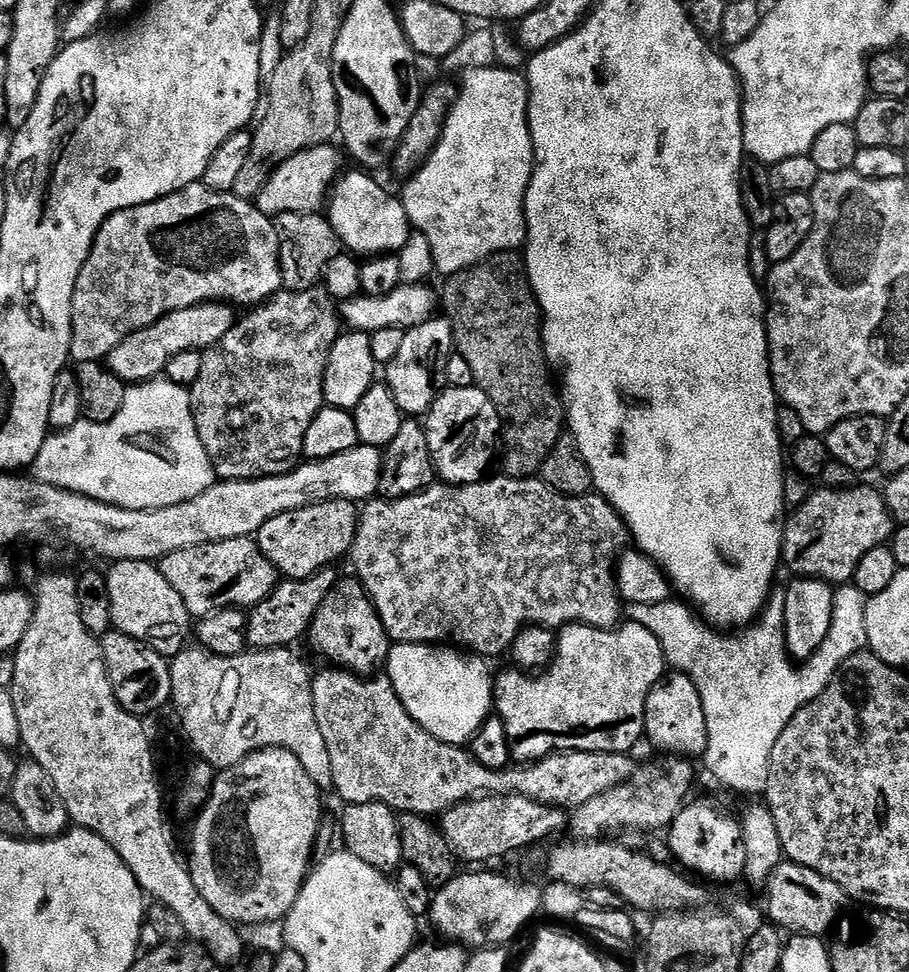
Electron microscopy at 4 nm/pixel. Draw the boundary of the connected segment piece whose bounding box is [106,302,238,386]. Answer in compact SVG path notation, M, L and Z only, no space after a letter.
M213 302L190 306L186 310L174 310L166 314L158 322L154 322L146 330L138 330L130 334L106 357L108 369L125 385L143 384L145 380L155 380L164 371L164 367L178 354L207 350L222 338L236 325L238 312L233 305L227 302Z

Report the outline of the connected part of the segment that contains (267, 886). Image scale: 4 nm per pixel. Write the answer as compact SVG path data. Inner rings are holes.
M264 748L261 752L251 752L242 762L234 766L217 771L212 781L212 792L208 796L203 808L195 817L196 825L192 828L192 853L186 856L188 873L194 878L194 886L198 886L198 894L210 902L210 906L222 918L229 920L231 924L245 926L244 924L272 924L275 920L280 920L288 911L296 908L296 899L302 890L304 881L309 879L308 863L314 860L313 848L316 844L316 835L319 830L319 820L322 813L320 806L320 796L322 790L306 774L302 762L294 754L290 754L285 748Z

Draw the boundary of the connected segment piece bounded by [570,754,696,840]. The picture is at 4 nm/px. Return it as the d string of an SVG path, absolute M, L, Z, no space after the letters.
M668 754L660 759L664 760L658 761L657 764L641 763L625 784L614 786L614 790L606 790L606 794L598 794L598 798L590 798L590 802L575 809L570 816L571 835L581 840L598 840L605 835L603 832L616 832L619 828L637 828L640 832L668 829L689 799L688 791L696 780L696 772L692 769L693 761L683 756Z

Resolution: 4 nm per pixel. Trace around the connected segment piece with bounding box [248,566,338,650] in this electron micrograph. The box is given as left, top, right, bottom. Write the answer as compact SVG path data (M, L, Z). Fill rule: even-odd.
M329 566L305 580L281 579L273 592L248 612L248 648L292 648L300 639L303 641L314 622L314 614L318 614L318 606L326 602L336 585L336 570Z

